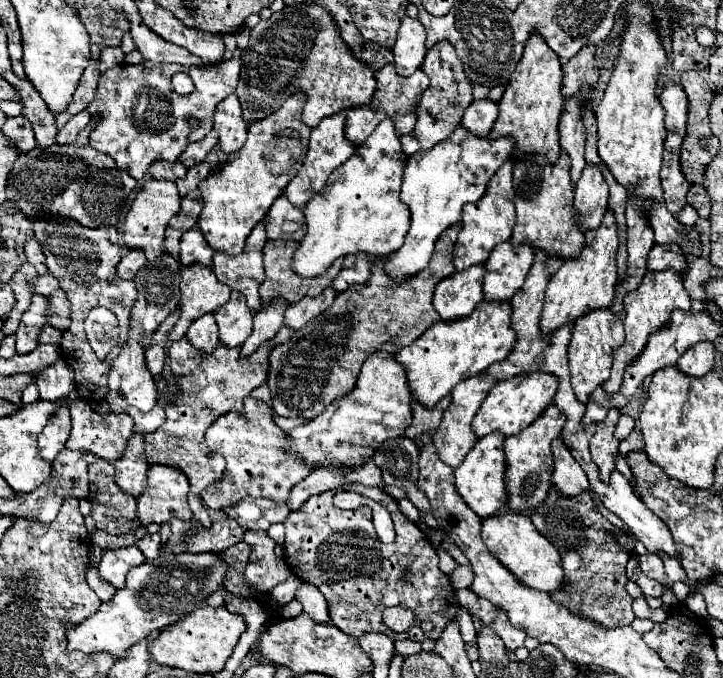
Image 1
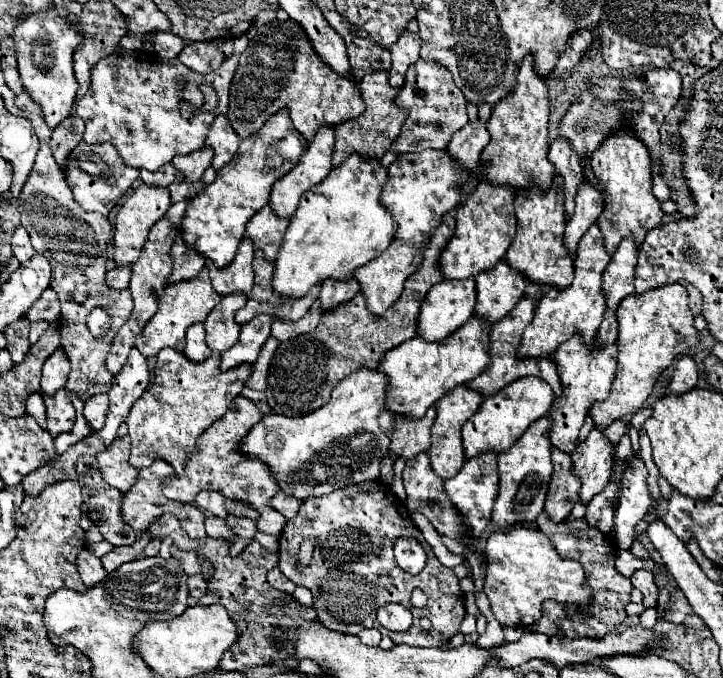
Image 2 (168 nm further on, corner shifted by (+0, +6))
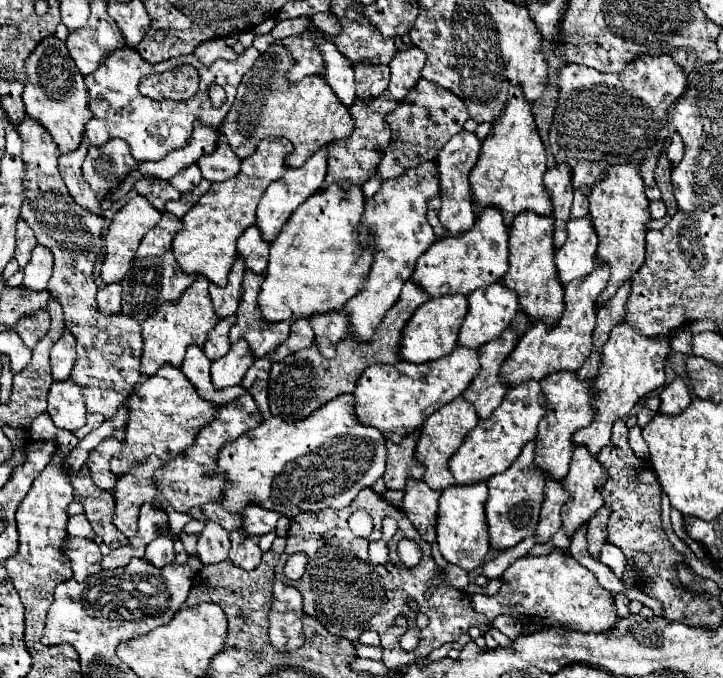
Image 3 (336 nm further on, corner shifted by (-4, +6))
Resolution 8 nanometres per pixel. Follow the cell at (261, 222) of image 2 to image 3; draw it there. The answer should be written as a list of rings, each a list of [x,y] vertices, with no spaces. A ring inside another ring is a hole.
[[[253,225],[249,227],[237,241],[237,255],[245,261],[245,269],[261,275],[267,269],[269,257],[269,243],[263,241],[259,229]]]

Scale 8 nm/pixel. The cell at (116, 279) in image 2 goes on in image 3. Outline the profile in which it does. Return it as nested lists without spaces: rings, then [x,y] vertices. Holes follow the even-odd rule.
[[[111,283],[111,285],[105,285],[103,289],[99,289],[97,307],[105,315],[115,315],[121,309],[121,285]]]

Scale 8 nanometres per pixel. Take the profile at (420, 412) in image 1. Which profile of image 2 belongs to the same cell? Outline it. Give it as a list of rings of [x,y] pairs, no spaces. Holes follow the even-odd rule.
[[[429,407],[421,419],[411,419],[405,415],[397,415],[395,431],[391,435],[391,447],[397,447],[395,455],[403,459],[411,459],[421,451],[429,449],[429,429],[437,417],[437,407]]]

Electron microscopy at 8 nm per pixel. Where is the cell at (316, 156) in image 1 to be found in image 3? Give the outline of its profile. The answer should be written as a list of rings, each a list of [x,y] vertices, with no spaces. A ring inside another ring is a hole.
[[[319,149],[311,159],[307,159],[299,169],[289,169],[281,179],[273,181],[267,191],[263,193],[259,205],[257,205],[257,227],[261,231],[261,237],[271,243],[275,235],[281,231],[289,215],[313,193],[317,193],[325,181],[327,173],[327,149]]]

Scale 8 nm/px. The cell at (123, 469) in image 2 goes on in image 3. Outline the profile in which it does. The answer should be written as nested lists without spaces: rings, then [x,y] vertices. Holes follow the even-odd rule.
[[[111,437],[111,439],[103,439],[103,443],[99,443],[99,447],[95,447],[95,451],[91,451],[91,455],[87,457],[87,467],[91,471],[91,479],[103,491],[111,491],[117,483],[117,475],[111,473],[109,461],[121,449],[123,449],[123,443],[117,441],[115,437]]]

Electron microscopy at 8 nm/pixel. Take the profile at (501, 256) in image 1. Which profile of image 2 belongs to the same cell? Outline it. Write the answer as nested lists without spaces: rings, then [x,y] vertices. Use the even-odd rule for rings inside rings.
[[[505,259],[495,263],[491,271],[483,271],[475,277],[477,305],[475,315],[491,323],[503,319],[523,297],[527,279],[509,267]]]

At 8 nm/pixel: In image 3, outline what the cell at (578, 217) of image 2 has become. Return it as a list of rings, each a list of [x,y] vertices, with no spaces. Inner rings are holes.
[[[591,217],[571,219],[567,223],[567,241],[555,253],[557,277],[565,287],[573,279],[581,279],[595,269],[595,249],[597,235]]]

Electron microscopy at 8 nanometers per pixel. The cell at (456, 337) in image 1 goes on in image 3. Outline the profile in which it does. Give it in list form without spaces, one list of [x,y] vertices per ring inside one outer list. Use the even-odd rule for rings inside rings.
[[[455,347],[451,355],[421,365],[399,361],[395,365],[371,365],[355,383],[355,417],[363,425],[371,425],[393,443],[401,443],[407,435],[421,429],[425,419],[439,407],[457,399],[479,371],[477,349]]]

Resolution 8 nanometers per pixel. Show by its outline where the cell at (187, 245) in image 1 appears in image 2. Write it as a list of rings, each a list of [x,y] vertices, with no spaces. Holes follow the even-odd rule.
[[[177,235],[171,253],[173,253],[173,271],[169,275],[169,283],[193,279],[205,267],[203,255],[199,255],[195,249],[187,247],[187,243],[183,243],[181,235]]]

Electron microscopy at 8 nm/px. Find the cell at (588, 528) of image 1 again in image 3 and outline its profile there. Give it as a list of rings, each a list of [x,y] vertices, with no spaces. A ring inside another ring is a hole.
[[[601,507],[599,513],[589,521],[587,525],[587,541],[589,541],[589,553],[599,559],[599,551],[603,543],[607,541],[607,519],[611,515],[611,507]]]

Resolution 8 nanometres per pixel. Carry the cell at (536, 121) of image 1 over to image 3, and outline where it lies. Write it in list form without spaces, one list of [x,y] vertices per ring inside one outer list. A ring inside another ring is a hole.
[[[509,87],[509,97],[503,113],[493,123],[493,129],[485,137],[481,145],[481,155],[475,167],[471,169],[471,197],[475,197],[475,215],[479,215],[485,207],[495,207],[503,213],[505,225],[509,227],[513,217],[521,211],[533,211],[539,215],[551,215],[553,205],[543,187],[543,175],[547,171],[545,165],[545,147],[539,139],[531,103],[525,101],[523,91],[519,87]]]

